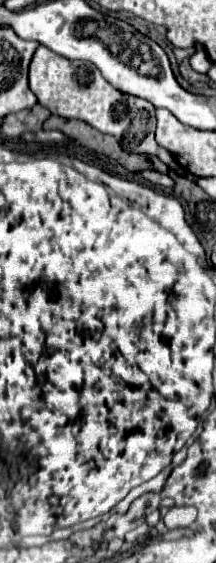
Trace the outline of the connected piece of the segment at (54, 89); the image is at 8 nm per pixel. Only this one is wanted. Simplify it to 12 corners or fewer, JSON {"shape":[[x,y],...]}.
{"shape":[[38,46],[30,90],[132,154],[158,156],[154,106],[118,92],[90,62]]}

